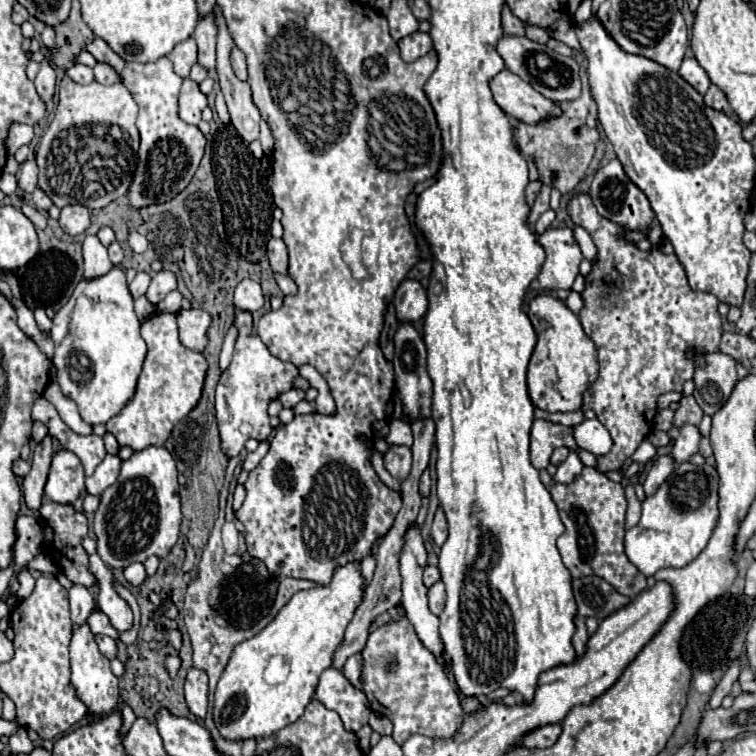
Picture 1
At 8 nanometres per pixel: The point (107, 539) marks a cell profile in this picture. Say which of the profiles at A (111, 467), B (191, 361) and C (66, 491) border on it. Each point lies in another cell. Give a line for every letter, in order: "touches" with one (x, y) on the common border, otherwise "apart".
A: touches (115, 480)
B: touches (149, 447)
C: apart

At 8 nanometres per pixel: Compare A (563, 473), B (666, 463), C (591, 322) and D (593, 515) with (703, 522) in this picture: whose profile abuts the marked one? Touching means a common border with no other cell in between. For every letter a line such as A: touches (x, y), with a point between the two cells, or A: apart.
A: apart
B: touches (663, 482)
C: apart
D: touches (629, 559)

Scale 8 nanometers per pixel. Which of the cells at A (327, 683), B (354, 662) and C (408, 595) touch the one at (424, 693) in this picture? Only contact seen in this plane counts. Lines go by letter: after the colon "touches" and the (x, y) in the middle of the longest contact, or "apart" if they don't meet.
A: touches (367, 698)
B: touches (360, 669)
C: touches (419, 638)

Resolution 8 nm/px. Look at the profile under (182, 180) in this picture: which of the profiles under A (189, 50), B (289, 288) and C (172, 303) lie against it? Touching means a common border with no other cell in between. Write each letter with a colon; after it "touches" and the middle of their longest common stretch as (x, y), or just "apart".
A: touches (173, 68)
B: apart
C: apart

